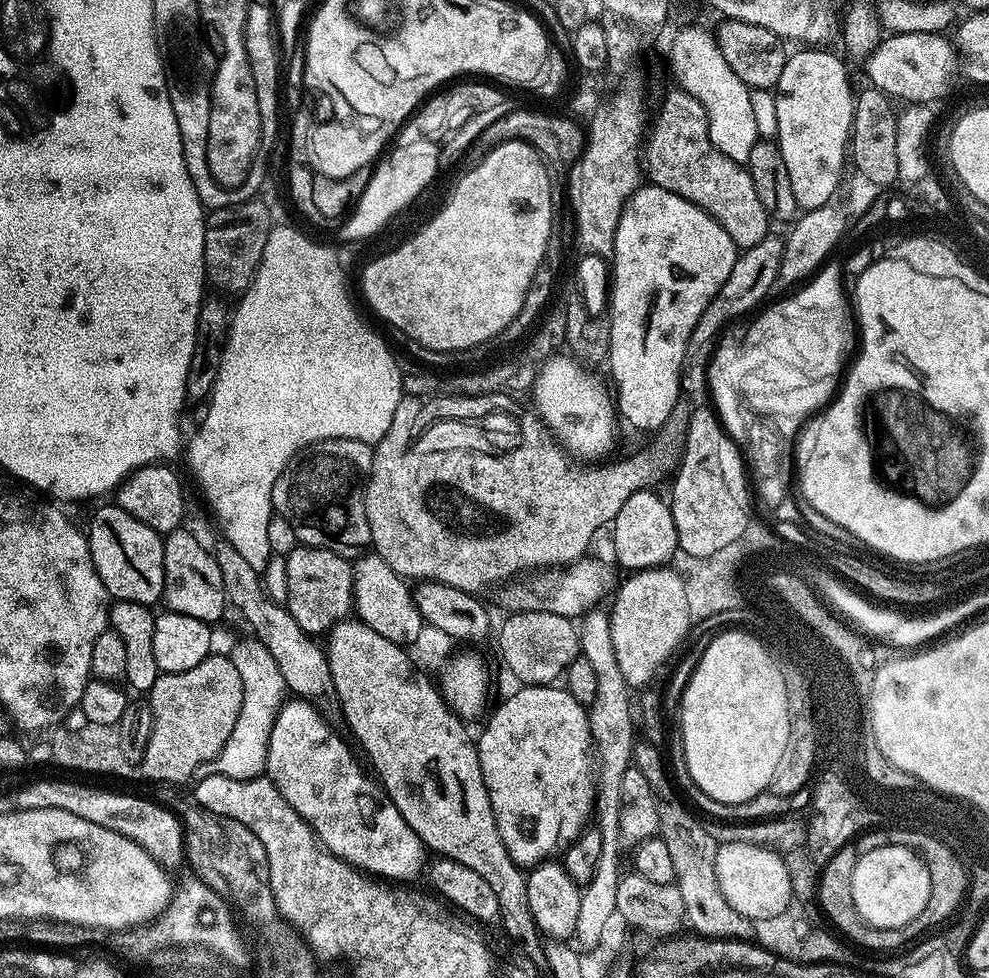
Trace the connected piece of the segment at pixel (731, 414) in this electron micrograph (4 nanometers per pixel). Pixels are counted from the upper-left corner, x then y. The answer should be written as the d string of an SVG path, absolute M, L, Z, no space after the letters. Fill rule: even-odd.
M831 262L825 263L799 289L800 298L796 290L788 294L785 300L778 301L773 308L765 307L759 313L761 316L745 330L740 344L736 340L728 340L724 345L721 343L715 349L714 358L708 361L707 391L720 392L720 401L714 405L714 408L724 408L720 423L728 420L724 429L744 458L751 491L768 510L773 510L790 495L794 484L794 449L798 433L837 395L842 373L858 344L858 324L849 297L848 300L844 297L840 278L841 269L837 265L835 268ZM798 306L820 306L820 310L798 310Z

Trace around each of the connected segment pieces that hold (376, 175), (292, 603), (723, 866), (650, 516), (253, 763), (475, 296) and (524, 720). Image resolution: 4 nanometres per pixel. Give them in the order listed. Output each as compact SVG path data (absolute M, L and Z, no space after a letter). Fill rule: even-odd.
M428 138L413 139L402 146L396 148L394 146L375 165L362 198L340 226L342 227L340 234L344 239L362 240L378 233L398 212L412 203L433 180L438 166L440 167L439 145Z
M298 546L283 561L284 584L288 587L286 607L289 614L313 638L323 637L332 631L340 620L349 619L354 608L353 565L347 555L331 548ZM321 635L321 636L320 636Z
M724 842L716 849L716 873L718 886L722 894L726 894L726 902L738 910L738 914L746 914L751 920L772 922L788 907L794 904L791 890L790 874L784 865L784 856L771 848L758 848L753 844L737 844Z
M645 490L630 494L622 510L613 518L610 529L612 552L616 560L627 570L659 568L669 563L668 559L678 552L678 530L674 526L669 501L655 496L655 491Z
M255 638L240 640L230 649L230 655L238 674L242 678L242 710L238 710L238 719L234 721L234 730L222 746L222 750L212 760L198 766L196 780L210 778L210 774L222 774L235 780L253 780L267 765L268 742L274 718L286 699L286 689L282 670L270 654L268 647Z
M511 140L499 144L490 154L482 157L477 164L467 169L469 172L457 182L448 196L448 201L440 208L440 213L425 226L421 232L416 232L405 244L397 246L393 252L372 260L364 268L364 296L368 304L388 324L393 324L400 332L405 332L416 344L429 348L432 352L464 352L467 348L476 348L487 340L495 341L506 326L522 310L522 302L526 298L529 288L532 287L534 272L547 254L548 239L554 233L552 227L552 180L548 177L549 165L542 159L530 145L520 140Z
M534 685L532 687L517 687L517 692L513 696L508 696L504 704L500 704L492 712L492 717L484 724L480 736L476 740L476 749L478 758L482 766L482 778L486 782L486 790L490 794L490 806L494 810L494 822L498 826L498 834L510 854L510 858L515 864L521 866L536 866L541 862L547 861L548 856L556 847L567 845L580 835L585 824L594 812L594 756L592 753L592 735L588 725L588 714L585 705L577 702L568 689L563 686L542 686Z

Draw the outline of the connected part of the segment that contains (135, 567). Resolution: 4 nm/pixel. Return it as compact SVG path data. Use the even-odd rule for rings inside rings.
M109 502L105 508L100 508L93 514L88 528L86 524L86 535L92 561L98 570L98 578L102 578L108 595L113 601L125 600L126 602L138 602L152 606L155 605L155 600L159 601L163 597L164 541L161 533L146 526L146 522L138 522L138 518L126 514L126 510L122 510L119 504Z

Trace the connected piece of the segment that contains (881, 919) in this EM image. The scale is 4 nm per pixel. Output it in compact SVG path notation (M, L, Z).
M884 845L868 854L857 855L852 889L857 914L867 924L872 924L875 928L901 928L916 920L922 910L926 910L930 898L930 870L919 852L913 852L905 845Z

